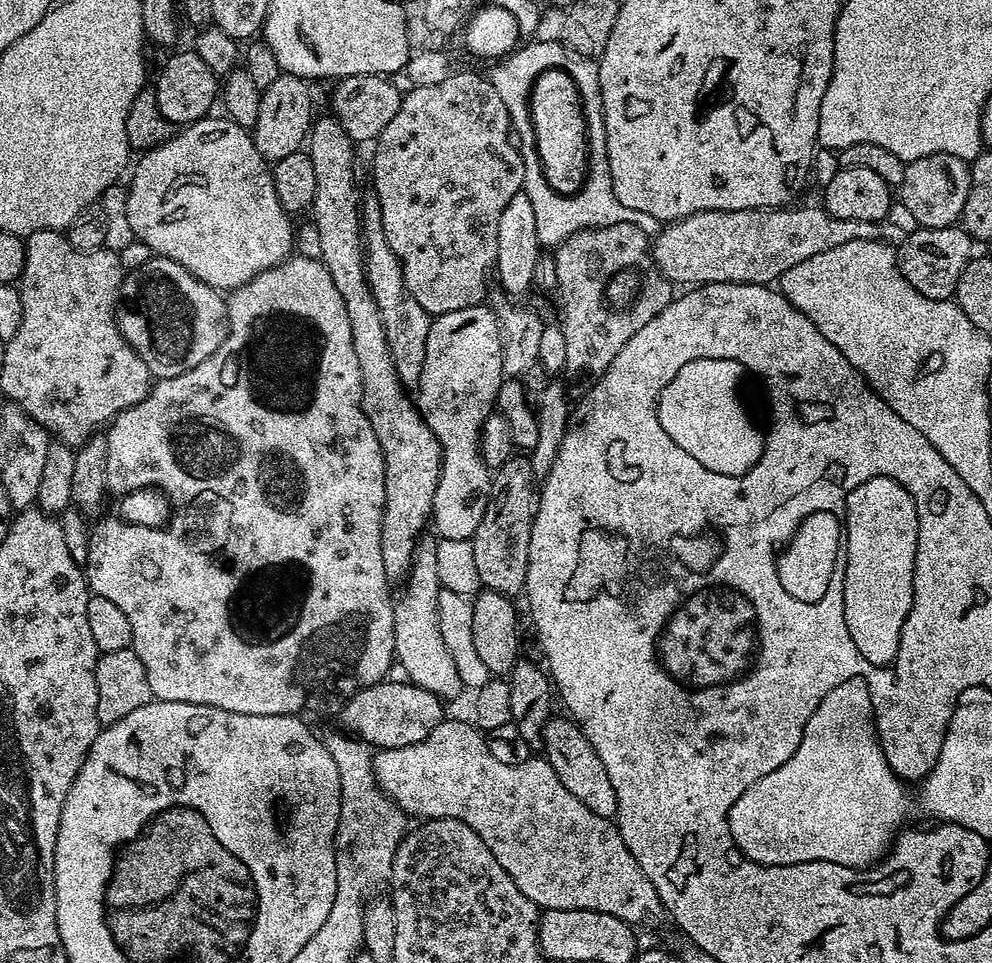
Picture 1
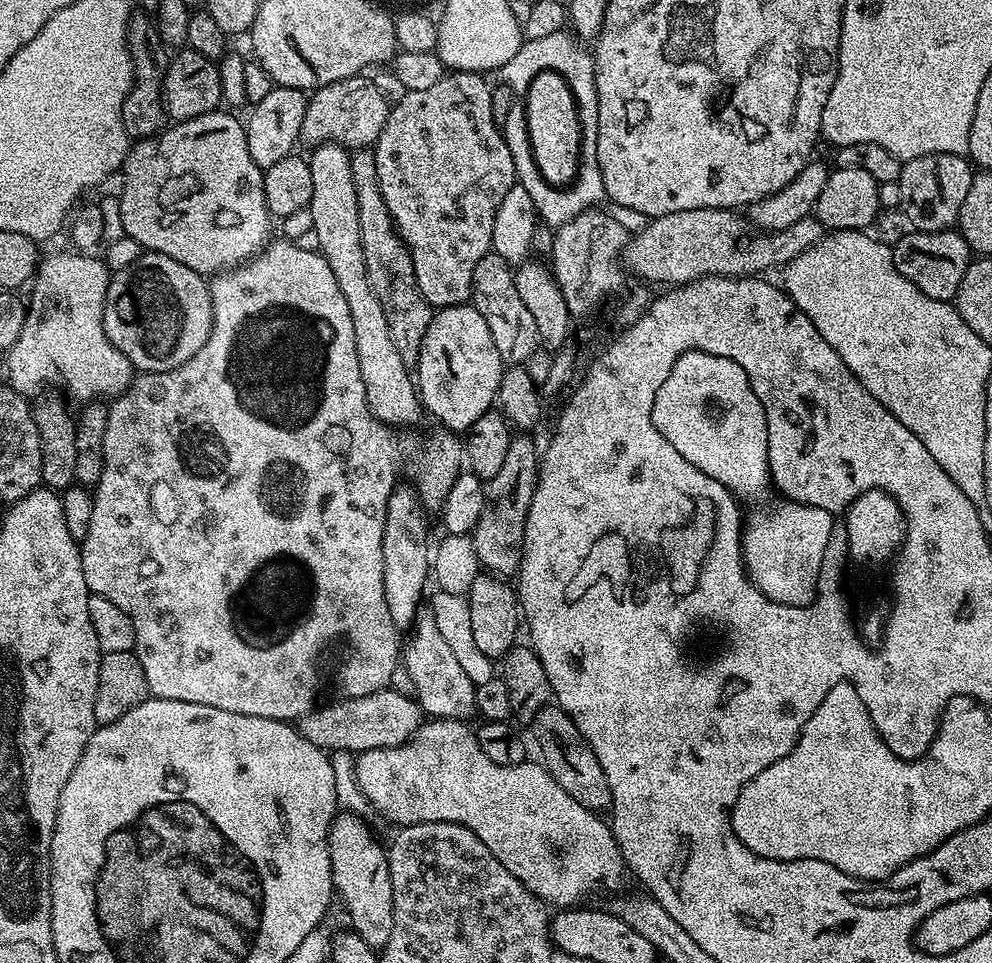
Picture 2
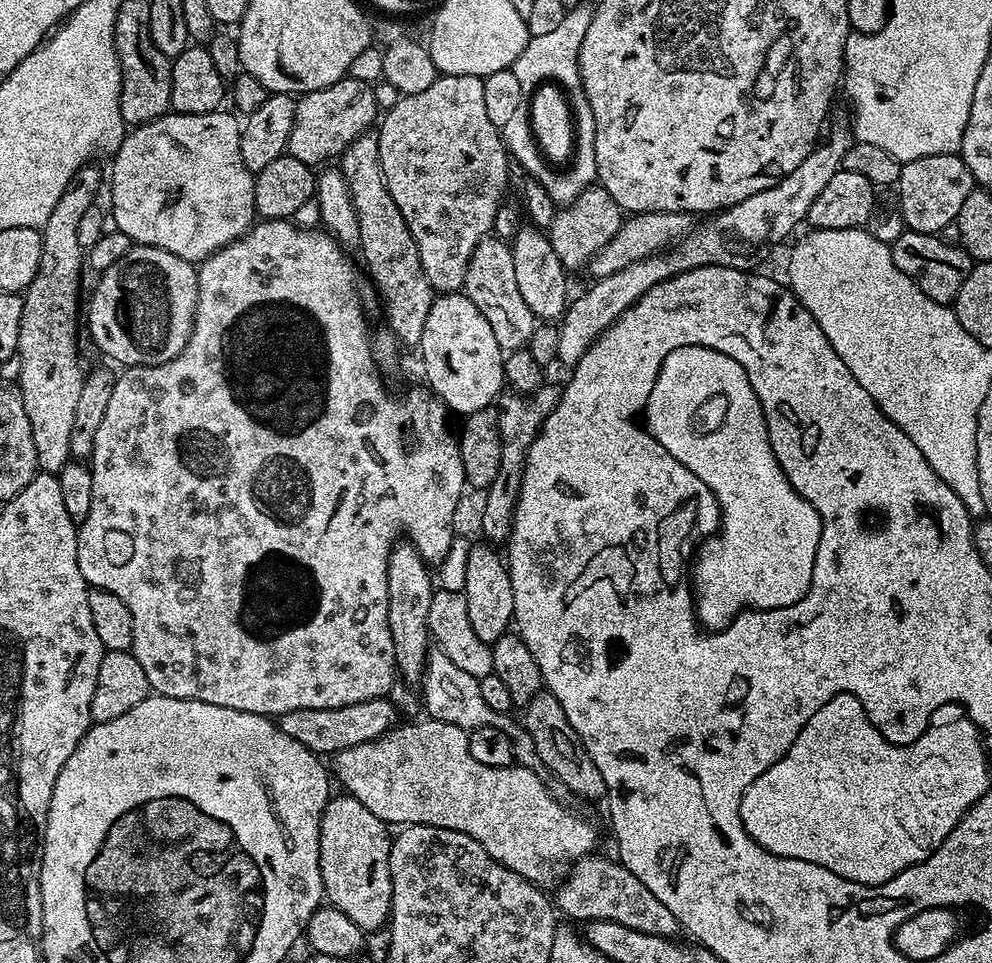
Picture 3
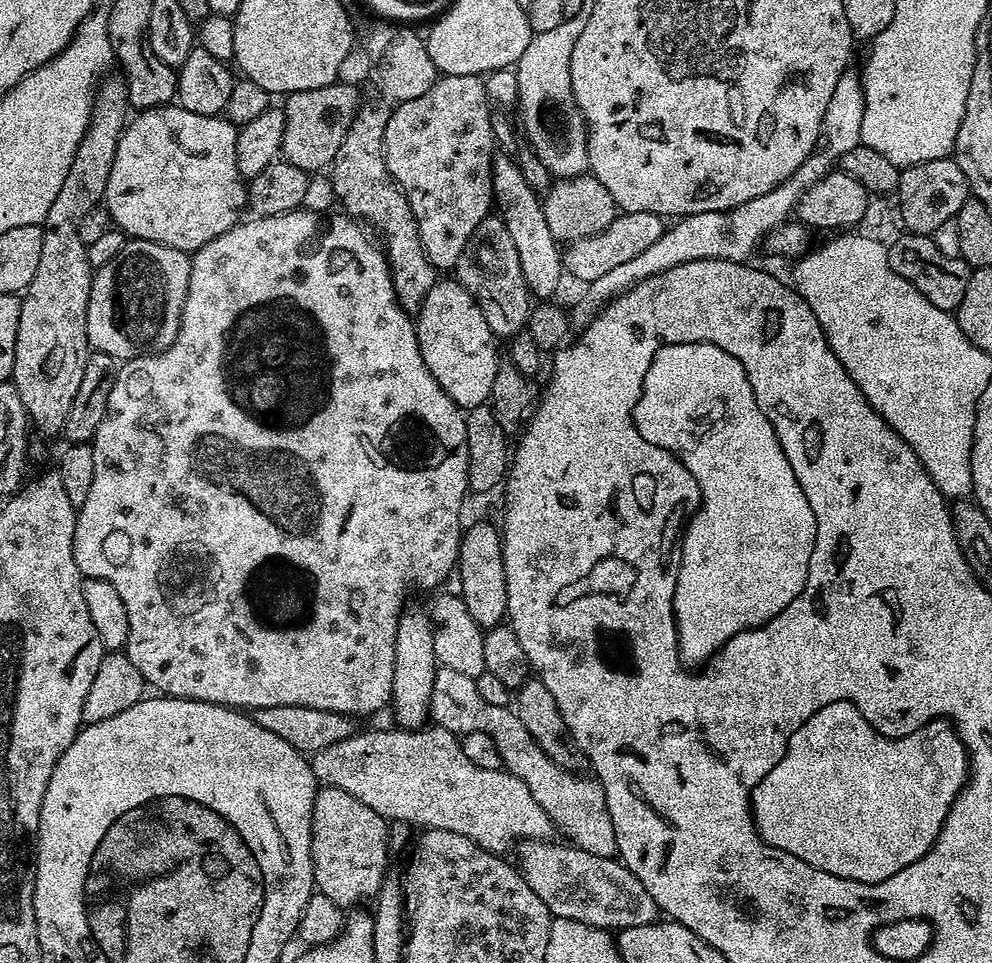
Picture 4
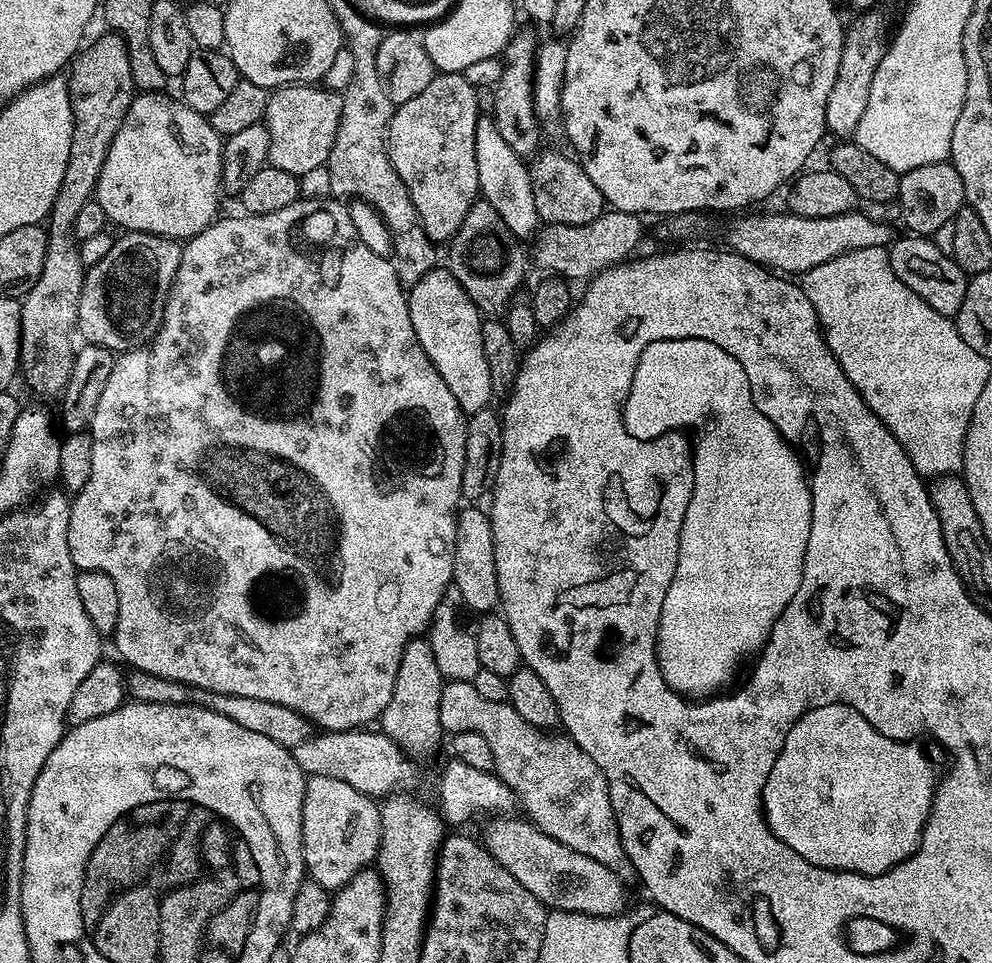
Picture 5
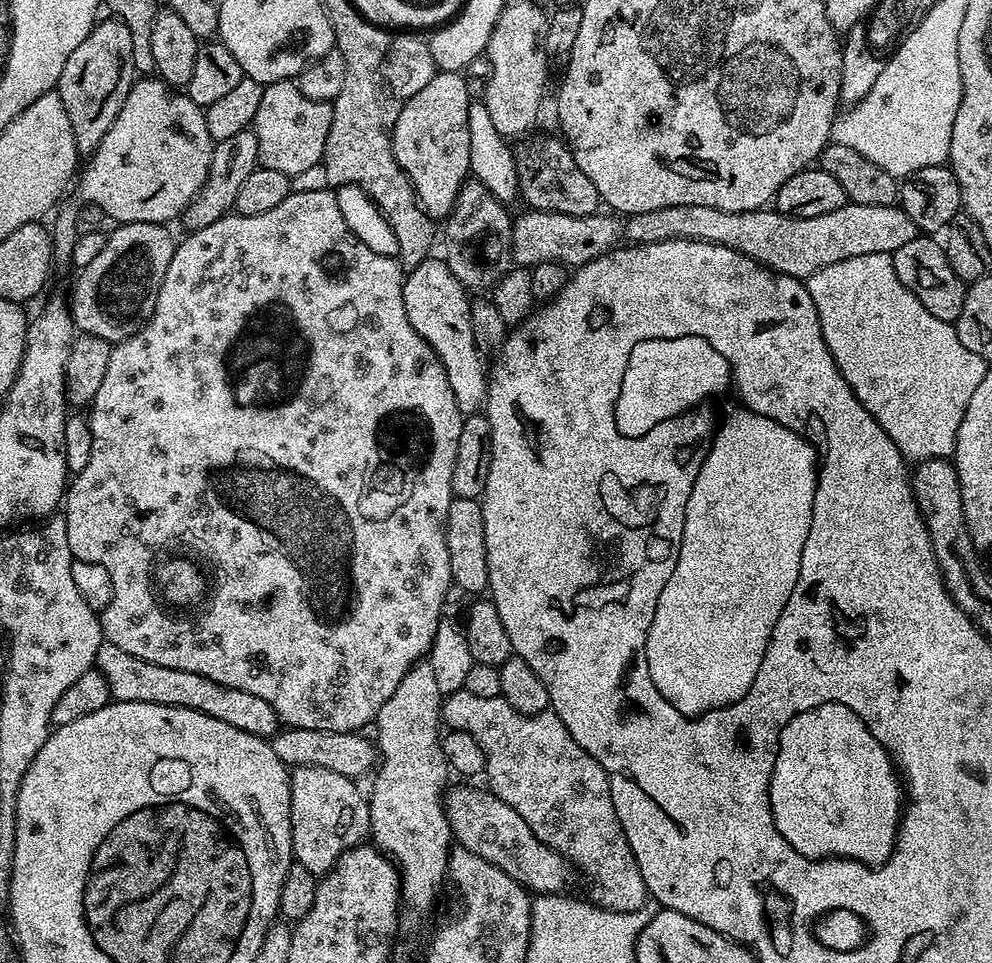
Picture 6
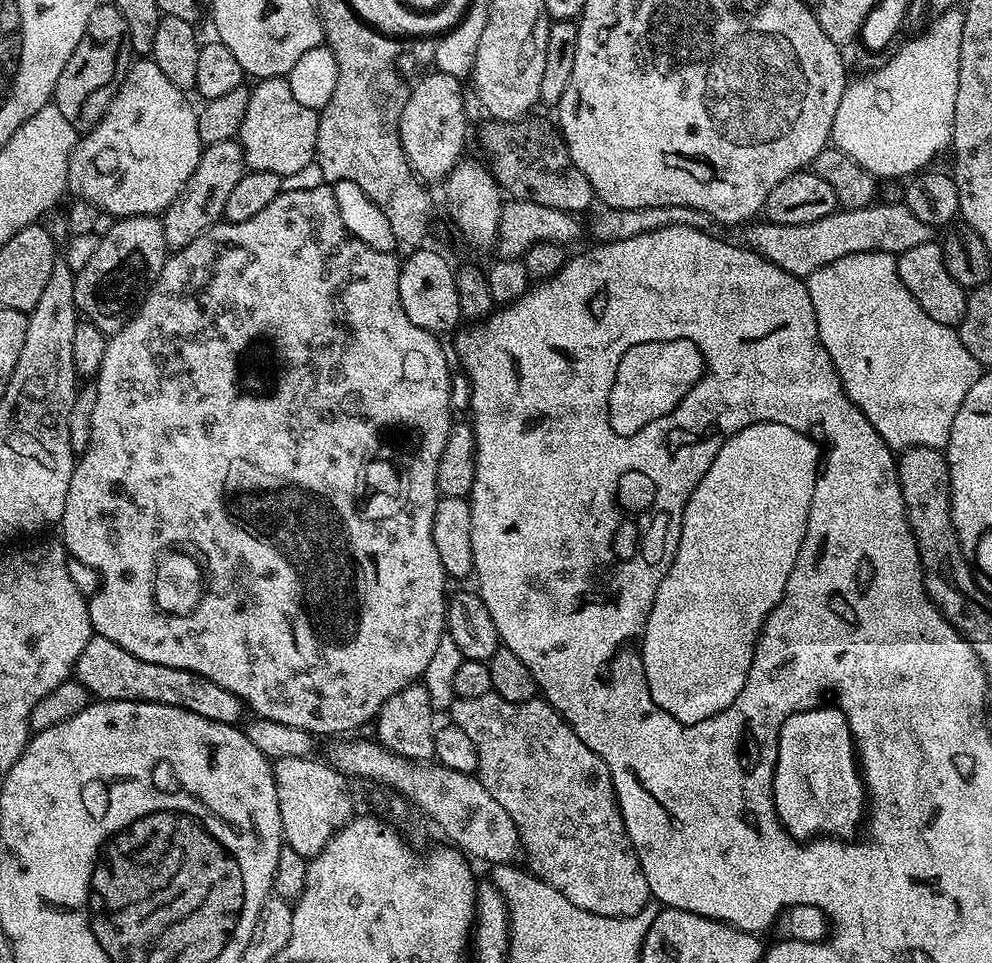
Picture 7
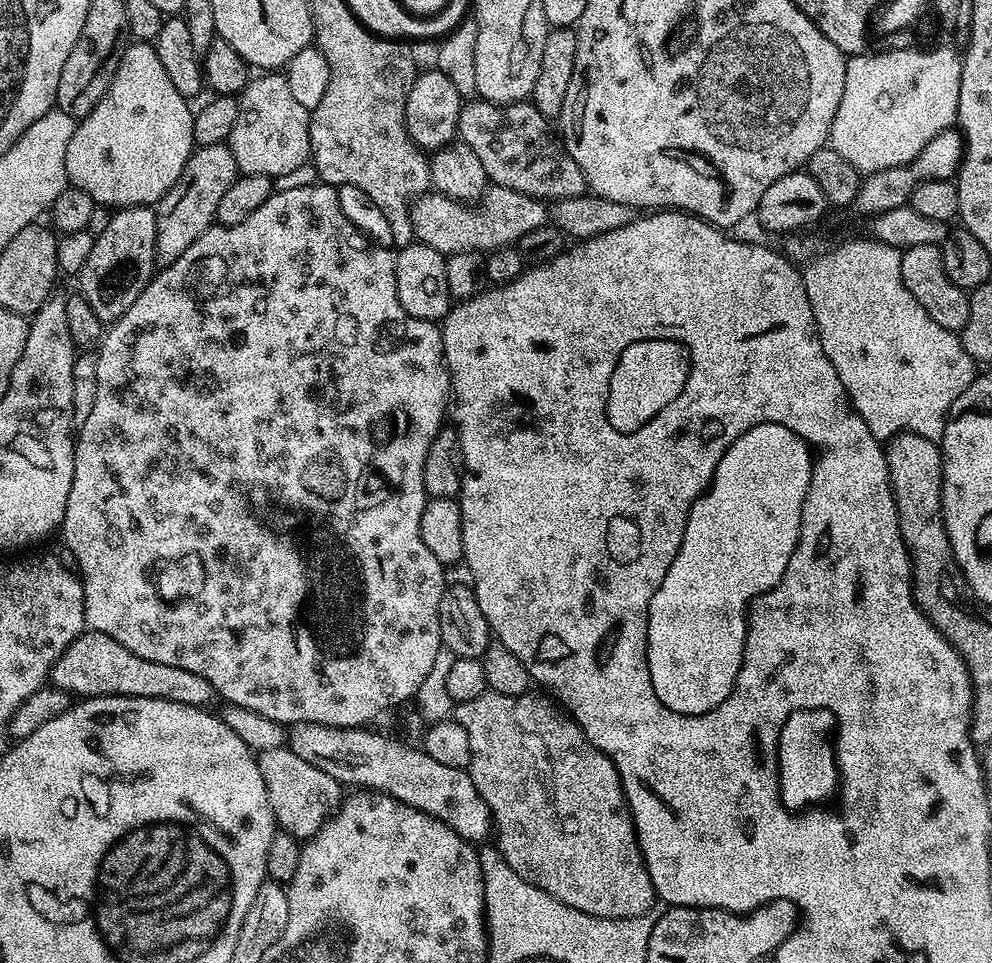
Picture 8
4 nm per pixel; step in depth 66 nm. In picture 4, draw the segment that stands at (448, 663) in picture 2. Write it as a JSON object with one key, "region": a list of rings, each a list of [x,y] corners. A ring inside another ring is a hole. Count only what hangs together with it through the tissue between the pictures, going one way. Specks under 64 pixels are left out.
{"region":[[[437,667],[434,694],[430,694],[428,710],[431,723],[435,727],[457,734],[490,734],[490,738],[494,738],[494,746],[498,746],[498,754],[502,754],[506,771],[522,778],[522,782],[530,786],[534,802],[538,802],[538,806],[546,810],[553,825],[559,831],[561,828],[575,847],[599,856],[617,855],[614,822],[610,822],[610,810],[606,806],[606,794],[600,781],[591,775],[567,772],[562,766],[558,766],[558,762],[550,759],[542,746],[538,746],[538,742],[530,738],[530,730],[522,726],[511,707],[490,706],[481,698],[473,677],[458,674],[458,670]]]}

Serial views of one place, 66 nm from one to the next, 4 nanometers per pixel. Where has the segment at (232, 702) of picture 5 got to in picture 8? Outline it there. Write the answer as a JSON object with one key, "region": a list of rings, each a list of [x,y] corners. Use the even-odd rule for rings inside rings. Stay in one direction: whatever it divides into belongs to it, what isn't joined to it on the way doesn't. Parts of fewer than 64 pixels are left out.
{"region":[[[84,631],[60,655],[52,667],[51,683],[76,698],[89,696],[137,696],[138,698],[162,698],[170,702],[182,702],[186,706],[208,708],[217,692],[199,674],[190,674],[178,666],[165,666],[162,662],[150,662],[150,658],[138,658],[134,650],[126,650],[122,642],[114,642],[101,632]]]}

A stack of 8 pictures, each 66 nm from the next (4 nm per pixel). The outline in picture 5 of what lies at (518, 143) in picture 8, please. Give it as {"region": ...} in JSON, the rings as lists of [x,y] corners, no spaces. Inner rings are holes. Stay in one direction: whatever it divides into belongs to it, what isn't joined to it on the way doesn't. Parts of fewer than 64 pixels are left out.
{"region":[[[544,150],[531,161],[529,167],[537,212],[541,221],[548,226],[553,224],[582,226],[594,222],[594,218],[598,218],[606,211],[604,196],[598,190],[598,186],[590,182],[590,174],[586,174],[579,160],[568,156]]]}

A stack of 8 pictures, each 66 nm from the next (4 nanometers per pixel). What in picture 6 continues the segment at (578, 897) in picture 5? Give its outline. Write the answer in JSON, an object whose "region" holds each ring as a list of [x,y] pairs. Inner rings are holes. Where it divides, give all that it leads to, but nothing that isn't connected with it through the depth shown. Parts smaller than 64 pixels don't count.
{"region":[[[456,788],[449,796],[447,793],[446,799],[443,801],[444,813],[448,815],[448,825],[452,828],[455,843],[459,847],[478,854],[478,858],[486,858],[486,862],[498,866],[498,870],[510,874],[510,878],[514,878],[514,882],[518,882],[528,889],[529,893],[563,893],[565,891],[564,887],[572,880],[573,865],[569,864],[564,857],[557,854],[550,846],[543,844],[530,830],[530,826],[526,826],[522,814],[518,814],[518,810],[506,806],[506,802],[502,802],[497,796],[493,796],[491,791],[481,788]]]}

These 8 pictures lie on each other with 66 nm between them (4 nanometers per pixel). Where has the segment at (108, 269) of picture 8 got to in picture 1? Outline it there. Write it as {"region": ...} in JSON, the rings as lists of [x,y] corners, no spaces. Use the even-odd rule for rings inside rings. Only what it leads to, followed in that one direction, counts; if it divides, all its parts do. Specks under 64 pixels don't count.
{"region":[[[153,255],[152,260],[146,262],[146,266],[138,266],[138,270],[127,273],[124,281],[120,283],[116,324],[120,327],[122,338],[126,338],[138,358],[146,362],[153,377],[165,380],[198,366],[198,362],[210,358],[210,354],[218,350],[228,333],[228,305],[217,289],[194,278],[194,274],[186,270],[186,266]]]}

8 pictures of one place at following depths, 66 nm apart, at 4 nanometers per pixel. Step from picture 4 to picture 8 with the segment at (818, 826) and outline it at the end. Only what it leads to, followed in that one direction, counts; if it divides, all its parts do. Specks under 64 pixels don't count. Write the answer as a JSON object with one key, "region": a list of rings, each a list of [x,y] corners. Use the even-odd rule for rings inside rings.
{"region":[[[799,708],[783,720],[780,741],[776,751],[776,771],[780,773],[780,801],[789,812],[820,806],[823,800],[837,795],[840,772],[836,769],[834,729],[836,719],[825,708]]]}

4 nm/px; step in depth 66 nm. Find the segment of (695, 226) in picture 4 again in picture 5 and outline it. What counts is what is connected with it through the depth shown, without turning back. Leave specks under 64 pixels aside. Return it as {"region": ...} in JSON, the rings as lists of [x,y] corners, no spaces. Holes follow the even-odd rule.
{"region":[[[878,8],[861,11],[856,20],[847,25],[844,34],[841,61],[838,64],[838,75],[834,78],[833,89],[826,104],[826,130],[836,138],[847,139],[855,135],[858,122],[862,120],[863,111],[870,98],[870,87],[877,73],[881,58],[884,57],[886,39],[892,26],[890,18]],[[889,30],[889,32],[888,32]],[[885,37],[885,40],[884,40]]]}

